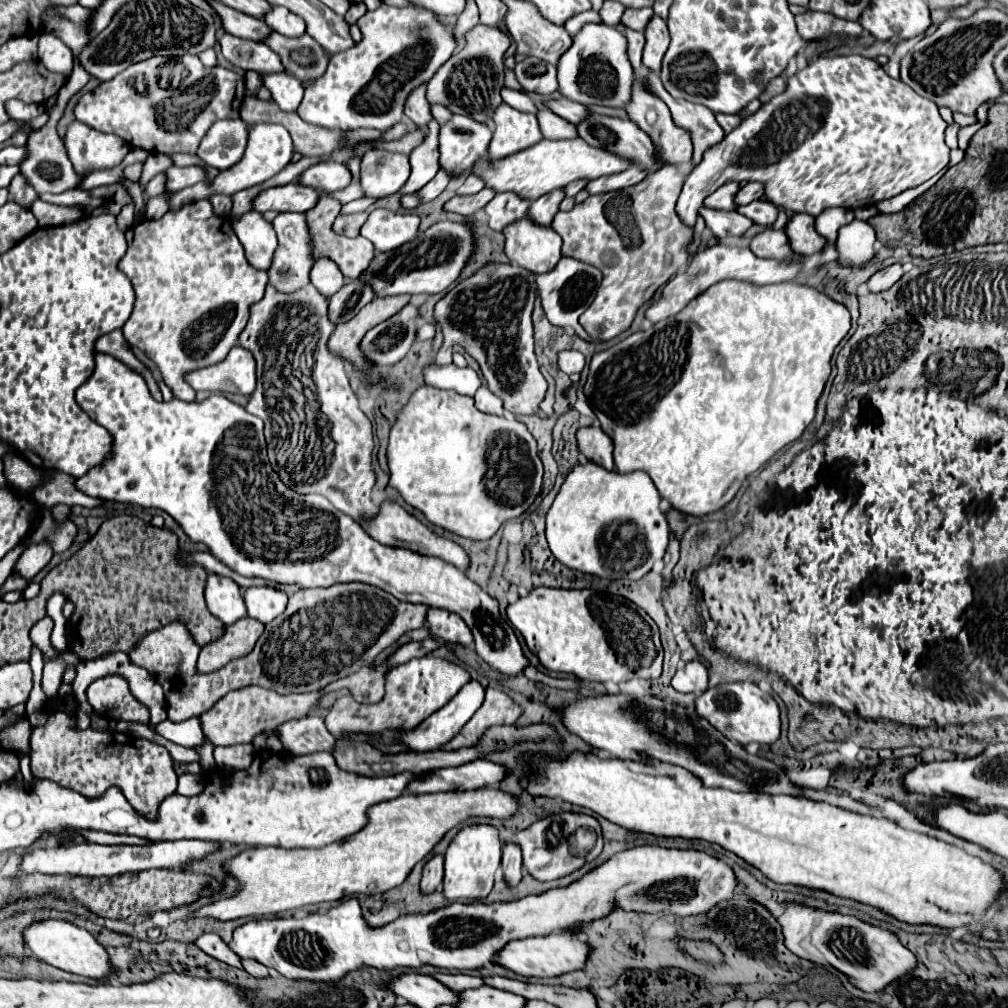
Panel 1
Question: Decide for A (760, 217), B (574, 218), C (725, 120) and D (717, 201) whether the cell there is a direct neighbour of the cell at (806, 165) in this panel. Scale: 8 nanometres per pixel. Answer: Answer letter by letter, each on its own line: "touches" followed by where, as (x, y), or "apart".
A: touches (772, 203)
B: touches (677, 200)
C: touches (736, 127)
D: touches (719, 187)

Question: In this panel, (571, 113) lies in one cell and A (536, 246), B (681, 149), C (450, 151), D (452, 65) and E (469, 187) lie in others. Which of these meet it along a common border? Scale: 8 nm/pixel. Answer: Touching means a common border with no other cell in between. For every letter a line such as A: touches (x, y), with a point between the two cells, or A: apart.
A: apart
B: apart
C: apart
D: apart
E: apart

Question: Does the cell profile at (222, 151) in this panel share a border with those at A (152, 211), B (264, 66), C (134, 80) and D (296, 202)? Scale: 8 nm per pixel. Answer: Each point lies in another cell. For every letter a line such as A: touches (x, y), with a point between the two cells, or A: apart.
A: apart
B: apart
C: touches (209, 128)
D: apart

